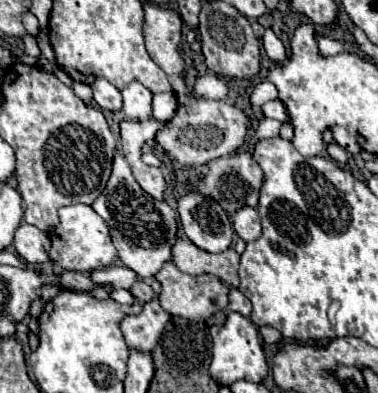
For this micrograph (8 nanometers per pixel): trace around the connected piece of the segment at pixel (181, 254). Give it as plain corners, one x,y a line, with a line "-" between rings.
179,238
173,246
173,264
191,276
213,274
232,288
238,288
240,284
237,276
239,254
235,252
235,248
229,248
221,254
211,254
193,246
189,238

